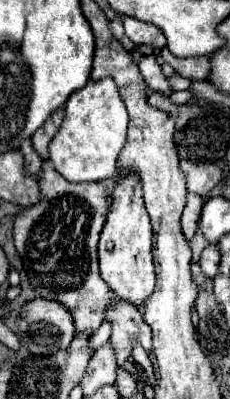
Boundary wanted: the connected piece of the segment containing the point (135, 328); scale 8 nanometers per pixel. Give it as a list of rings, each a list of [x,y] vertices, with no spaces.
[[[117,302],[117,306],[111,306],[105,314],[105,318],[113,326],[111,340],[113,348],[117,350],[117,362],[123,368],[123,364],[131,358],[133,344],[139,342],[147,354],[151,354],[151,338],[149,338],[149,326],[141,322],[141,312],[131,302]]]

